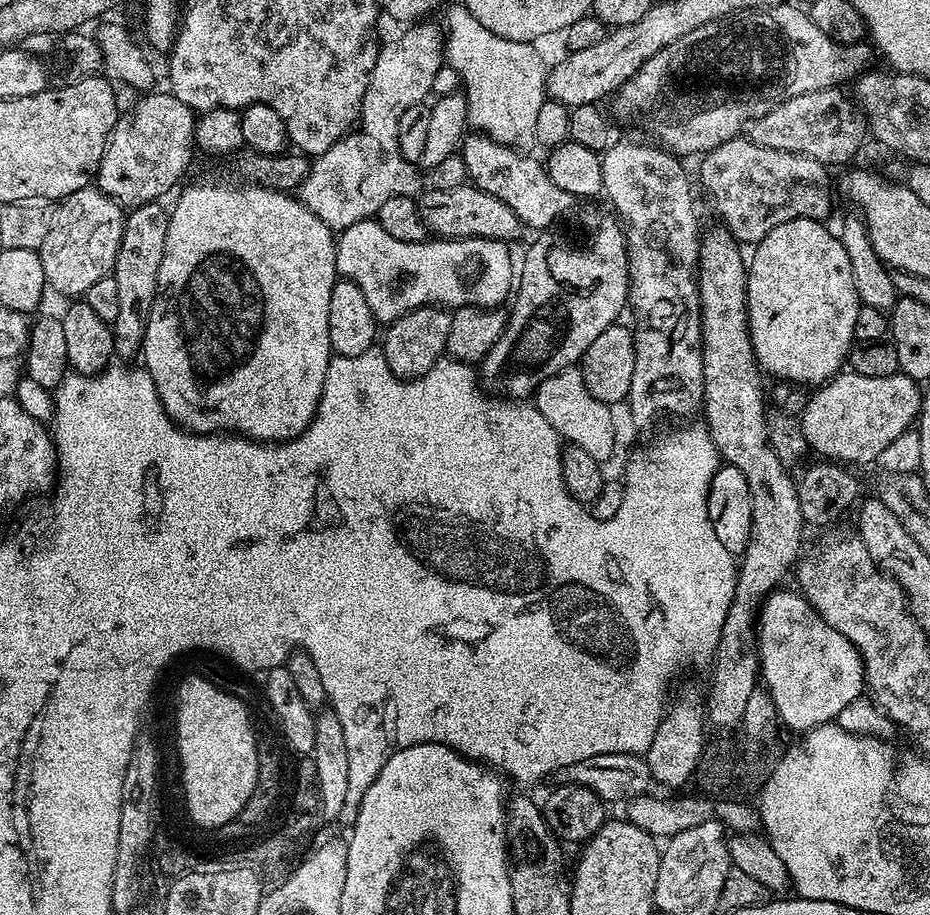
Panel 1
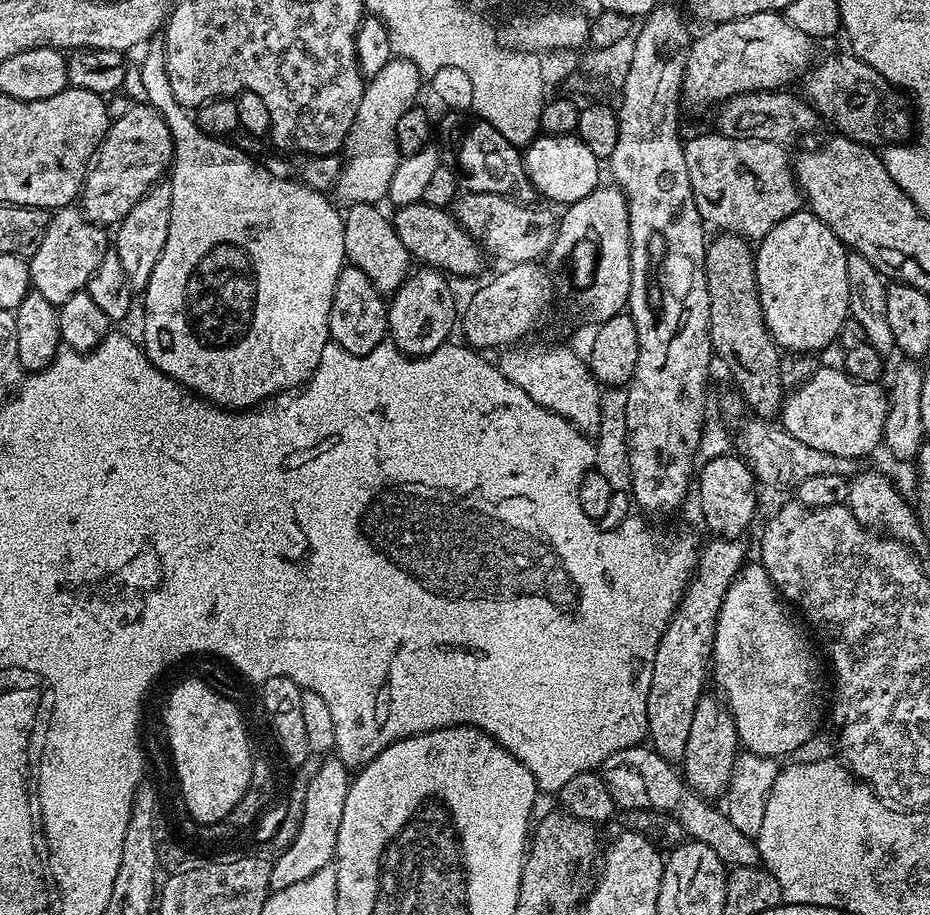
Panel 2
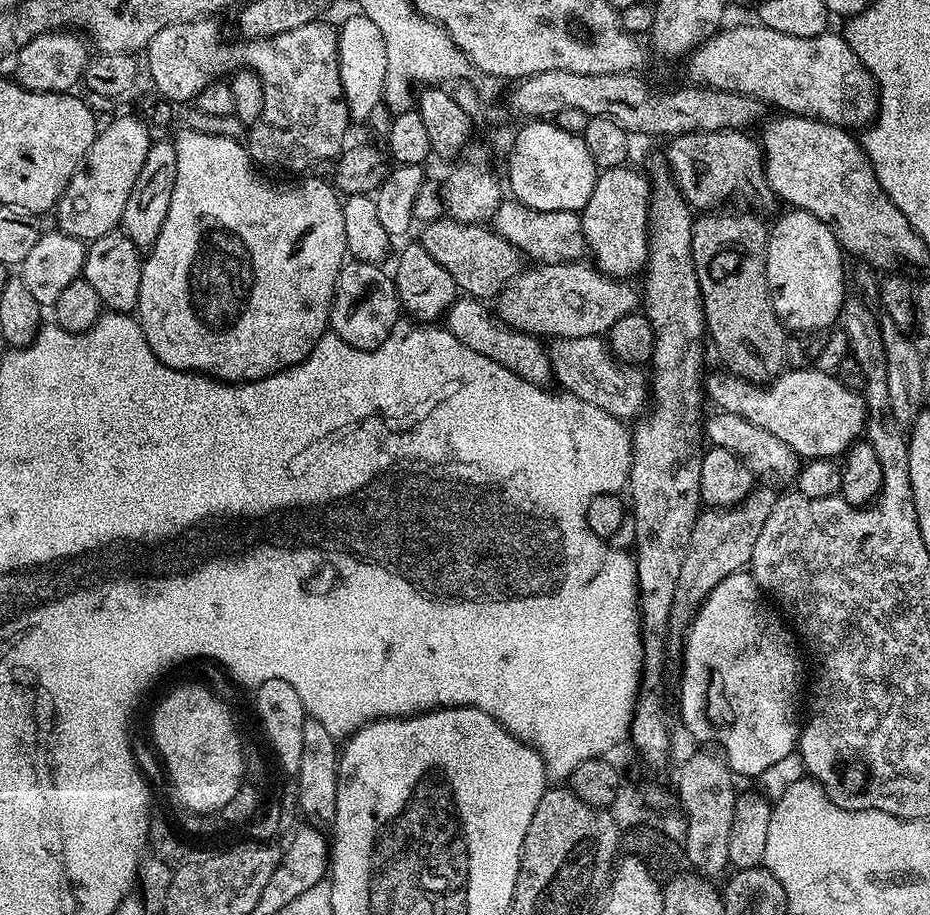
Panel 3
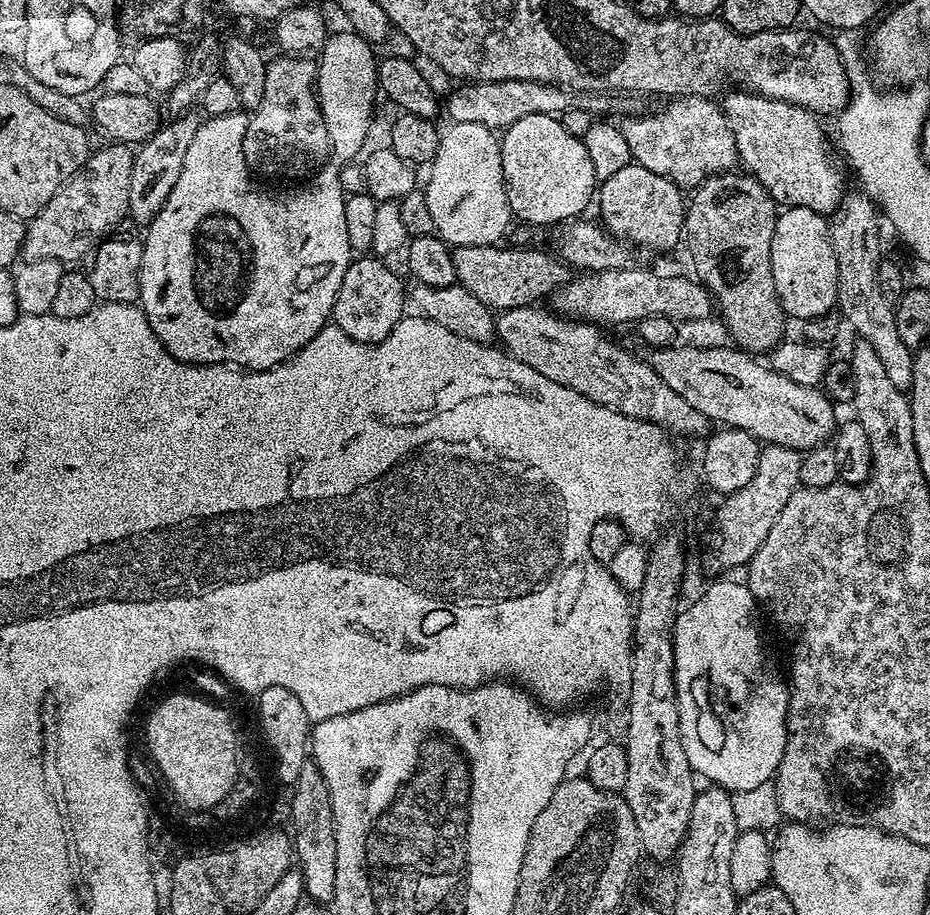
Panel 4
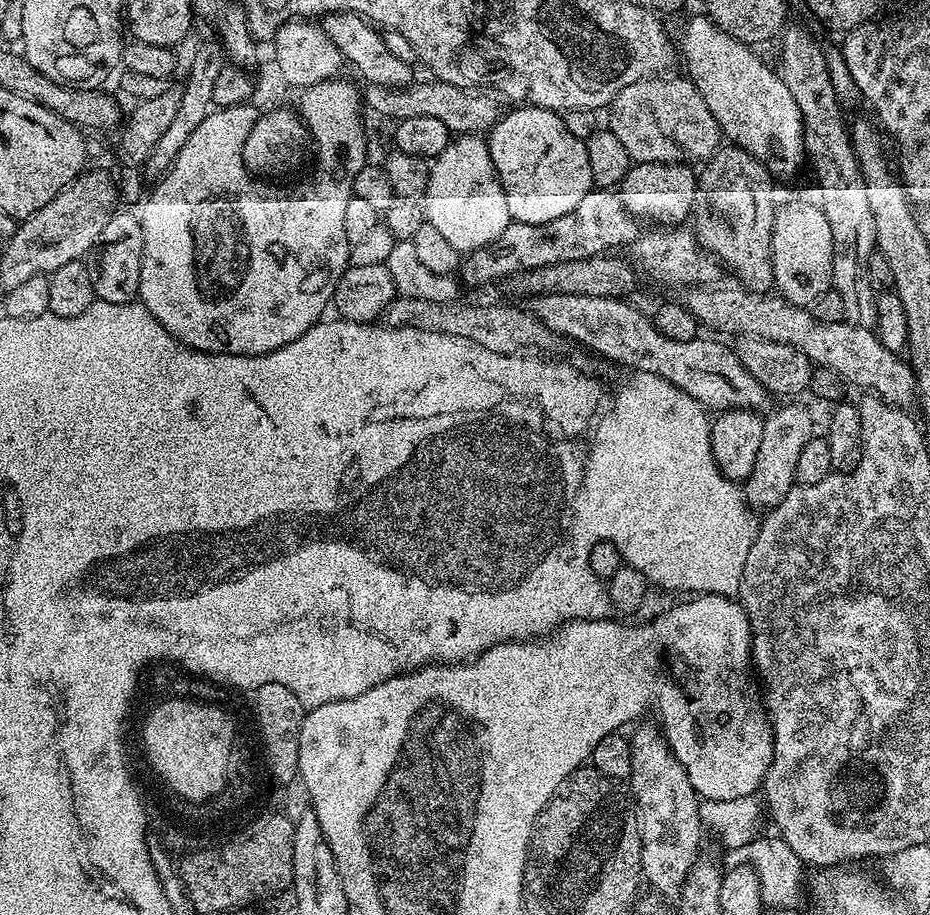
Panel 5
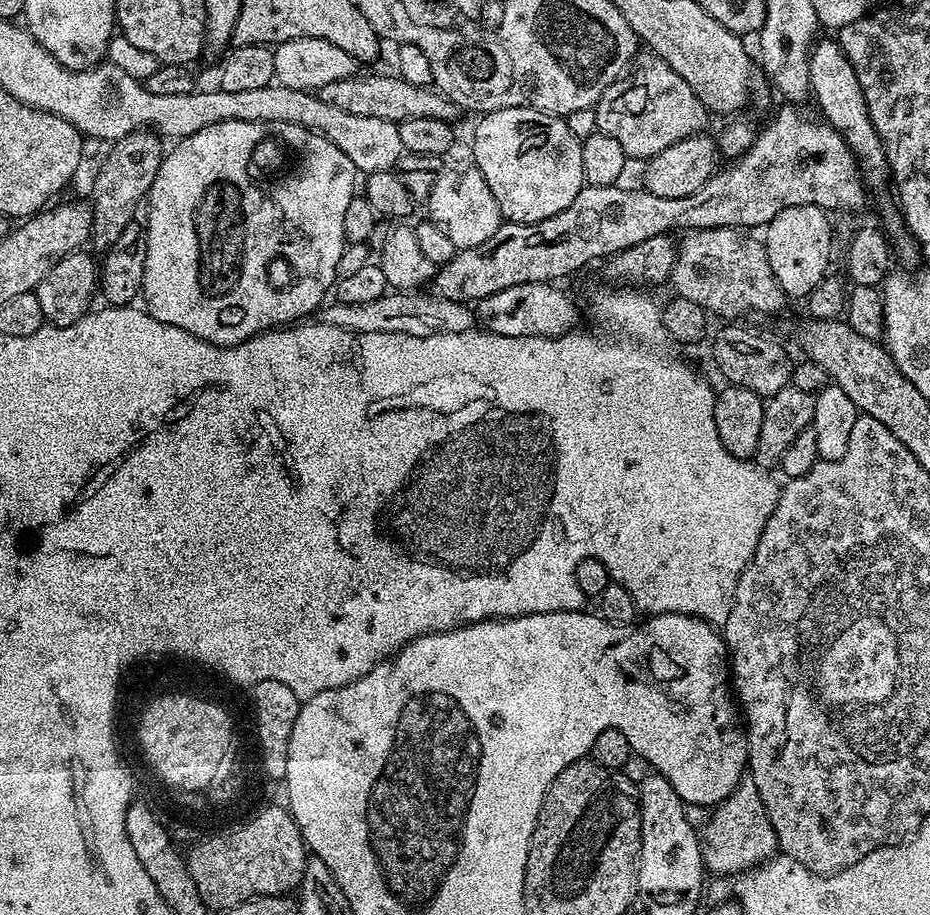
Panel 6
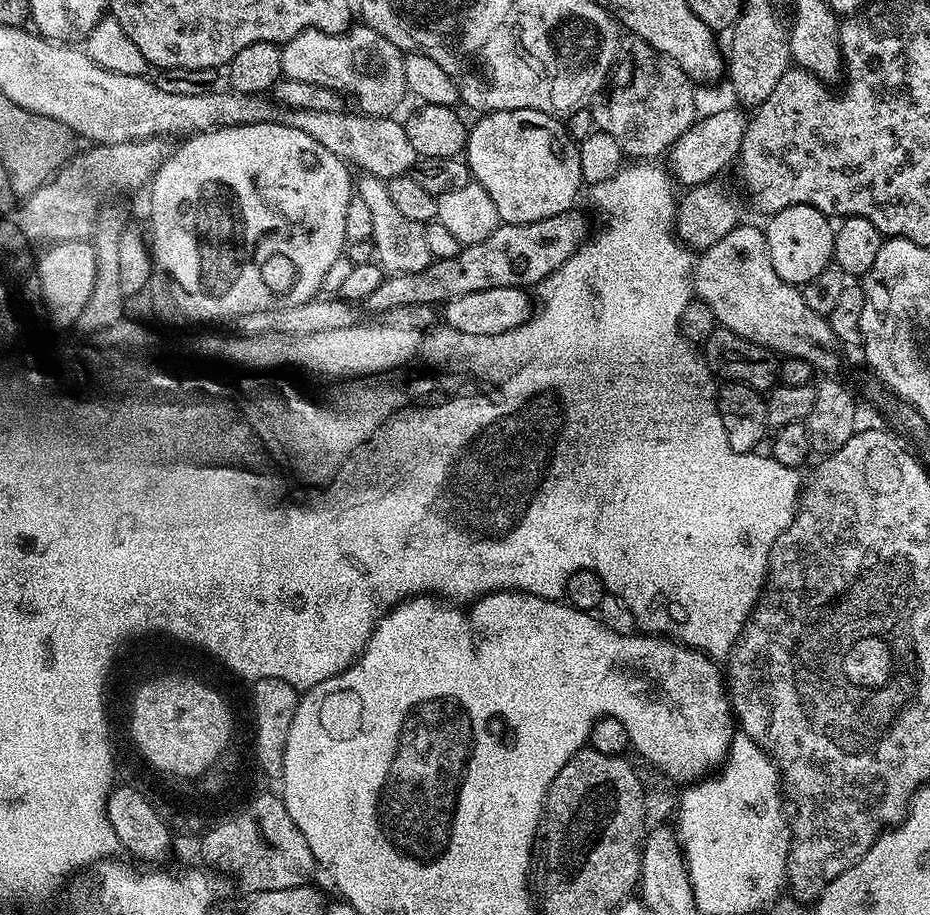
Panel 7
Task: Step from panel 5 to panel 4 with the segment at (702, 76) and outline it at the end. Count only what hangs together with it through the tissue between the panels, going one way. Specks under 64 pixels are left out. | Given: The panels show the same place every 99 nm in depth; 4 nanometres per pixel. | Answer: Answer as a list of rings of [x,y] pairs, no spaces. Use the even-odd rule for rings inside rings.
[[[732,90],[722,100],[722,111],[734,134],[736,155],[745,164],[747,171],[767,190],[772,199],[780,206],[809,208],[821,214],[835,213],[845,195],[844,176],[838,165],[828,153],[828,144],[824,141],[824,128],[815,112],[808,112],[797,104],[771,100],[765,96],[749,94],[744,90]]]

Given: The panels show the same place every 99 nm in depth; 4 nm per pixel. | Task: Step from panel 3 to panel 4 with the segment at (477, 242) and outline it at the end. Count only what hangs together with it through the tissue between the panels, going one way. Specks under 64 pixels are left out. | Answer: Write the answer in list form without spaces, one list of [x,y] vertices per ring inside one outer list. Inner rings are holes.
[[[495,243],[488,245],[462,245],[452,252],[452,261],[458,283],[478,302],[487,308],[527,308],[535,305],[542,296],[560,289],[570,279],[570,269],[563,260],[551,251],[535,252],[532,248],[500,248]]]

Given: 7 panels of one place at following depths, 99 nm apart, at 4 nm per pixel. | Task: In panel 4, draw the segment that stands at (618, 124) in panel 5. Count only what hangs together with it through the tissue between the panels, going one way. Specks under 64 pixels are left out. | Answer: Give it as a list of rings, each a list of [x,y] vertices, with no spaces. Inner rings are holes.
[[[681,96],[653,116],[629,116],[619,125],[632,160],[654,174],[675,182],[681,190],[695,190],[709,176],[737,167],[736,143],[721,105],[707,96]]]

